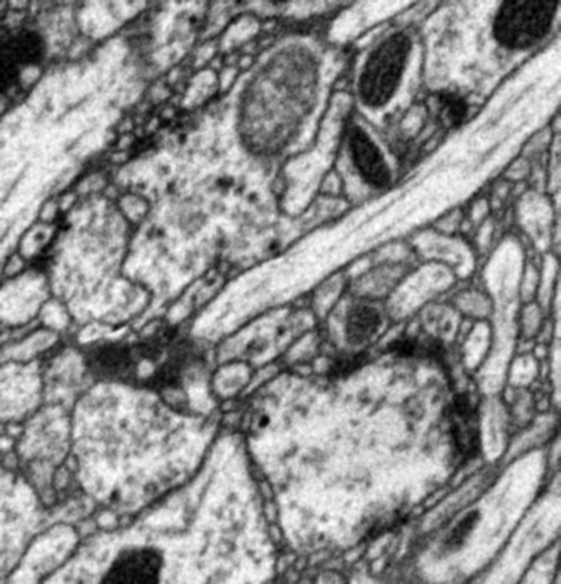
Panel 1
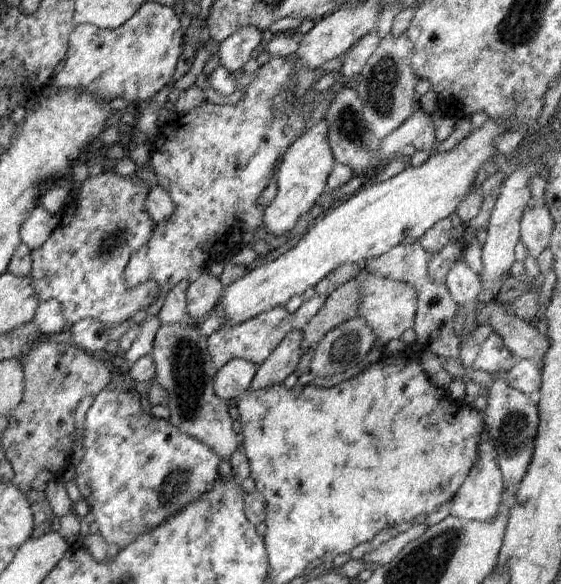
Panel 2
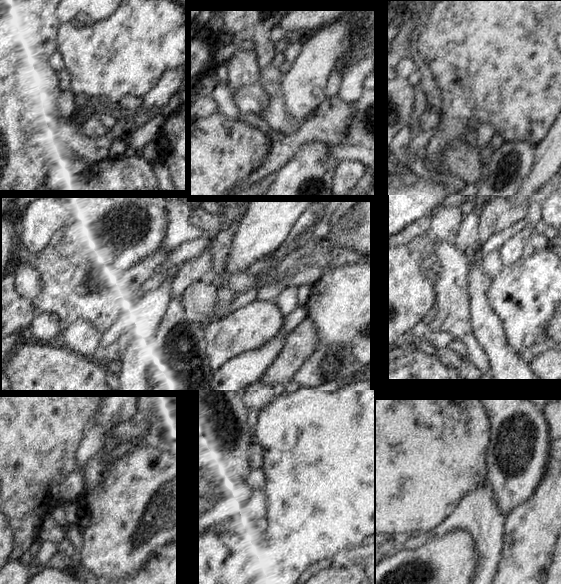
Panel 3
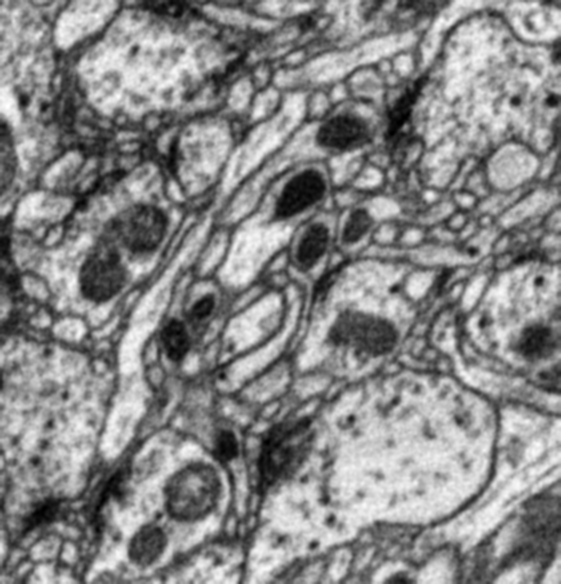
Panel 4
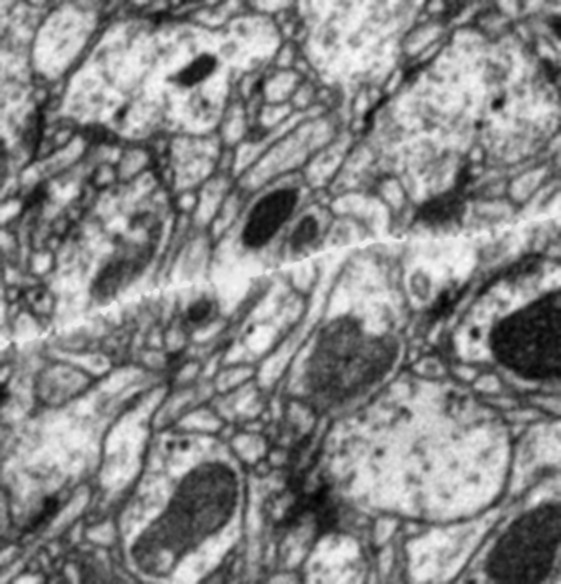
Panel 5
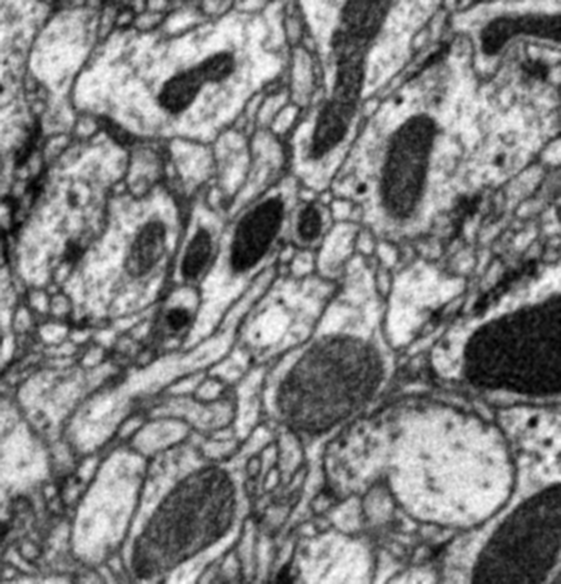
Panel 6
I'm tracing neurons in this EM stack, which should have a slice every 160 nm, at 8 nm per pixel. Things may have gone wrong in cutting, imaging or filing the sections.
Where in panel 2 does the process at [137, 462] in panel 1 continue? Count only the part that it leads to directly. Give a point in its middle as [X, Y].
[137, 470]

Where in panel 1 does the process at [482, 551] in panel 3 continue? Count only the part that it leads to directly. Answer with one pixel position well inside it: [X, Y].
[502, 276]

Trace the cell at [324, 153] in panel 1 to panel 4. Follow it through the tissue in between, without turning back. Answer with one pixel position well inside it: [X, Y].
[292, 198]

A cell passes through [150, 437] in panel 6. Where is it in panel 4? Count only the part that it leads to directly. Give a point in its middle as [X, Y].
[228, 408]

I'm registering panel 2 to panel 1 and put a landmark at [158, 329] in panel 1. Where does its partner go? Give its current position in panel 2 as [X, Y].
[151, 333]

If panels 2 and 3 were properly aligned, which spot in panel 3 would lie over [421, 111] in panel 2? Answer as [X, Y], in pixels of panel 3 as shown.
[432, 107]

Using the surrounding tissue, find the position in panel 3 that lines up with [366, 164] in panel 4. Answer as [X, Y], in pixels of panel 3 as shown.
[368, 169]

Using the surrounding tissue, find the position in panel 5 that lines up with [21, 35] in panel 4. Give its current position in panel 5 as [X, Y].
[14, 37]

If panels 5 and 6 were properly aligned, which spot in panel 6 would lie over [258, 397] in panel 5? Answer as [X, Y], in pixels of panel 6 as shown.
[251, 399]

